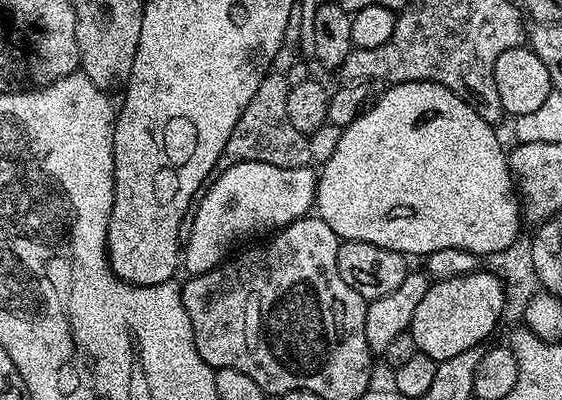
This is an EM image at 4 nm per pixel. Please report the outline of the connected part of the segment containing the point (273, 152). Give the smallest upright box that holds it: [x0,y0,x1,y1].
[216,74,312,173]

